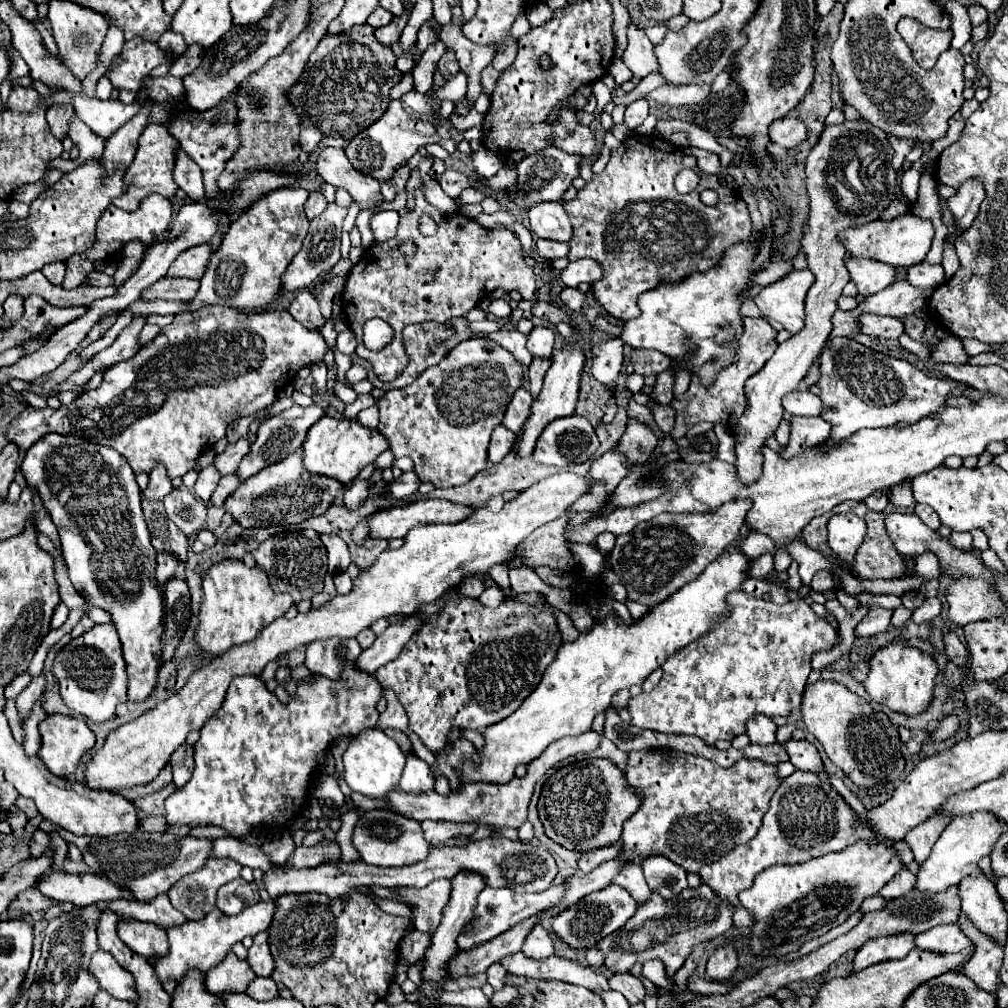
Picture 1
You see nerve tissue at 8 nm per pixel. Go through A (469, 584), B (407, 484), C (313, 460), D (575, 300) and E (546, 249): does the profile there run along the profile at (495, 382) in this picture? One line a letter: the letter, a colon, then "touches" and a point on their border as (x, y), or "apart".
A: apart
B: touches (417, 476)
C: touches (384, 436)
D: apart
E: apart

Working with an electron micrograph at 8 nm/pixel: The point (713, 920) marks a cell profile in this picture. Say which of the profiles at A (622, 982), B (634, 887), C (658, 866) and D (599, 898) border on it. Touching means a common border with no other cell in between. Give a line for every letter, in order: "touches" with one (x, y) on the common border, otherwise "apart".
A: touches (619, 972)
B: touches (647, 899)
C: touches (666, 898)
D: touches (621, 927)

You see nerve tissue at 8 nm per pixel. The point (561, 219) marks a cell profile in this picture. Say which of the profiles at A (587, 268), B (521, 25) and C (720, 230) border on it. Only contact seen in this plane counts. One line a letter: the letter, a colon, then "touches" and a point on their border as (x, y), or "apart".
A: apart
B: apart
C: touches (570, 221)

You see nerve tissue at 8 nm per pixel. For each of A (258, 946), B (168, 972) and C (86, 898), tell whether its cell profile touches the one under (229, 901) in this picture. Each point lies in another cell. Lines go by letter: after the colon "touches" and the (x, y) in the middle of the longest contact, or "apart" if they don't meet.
A: apart
B: touches (228, 914)
C: apart

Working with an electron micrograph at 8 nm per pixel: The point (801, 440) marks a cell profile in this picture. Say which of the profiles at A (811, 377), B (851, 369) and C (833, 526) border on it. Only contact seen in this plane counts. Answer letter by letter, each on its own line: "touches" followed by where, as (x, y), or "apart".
A: apart
B: touches (829, 424)
C: apart

